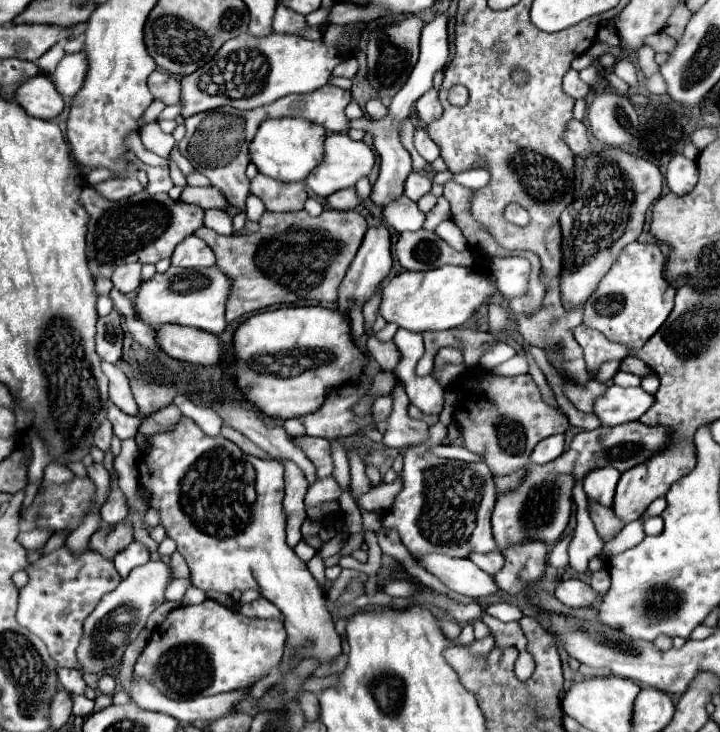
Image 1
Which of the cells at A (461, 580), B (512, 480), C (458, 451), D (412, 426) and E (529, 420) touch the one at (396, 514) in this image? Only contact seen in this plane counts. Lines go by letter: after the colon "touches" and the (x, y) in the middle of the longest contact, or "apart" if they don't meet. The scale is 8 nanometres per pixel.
A: touches (443, 554)
B: touches (495, 484)
C: touches (449, 458)
D: touches (421, 443)
E: touches (488, 468)

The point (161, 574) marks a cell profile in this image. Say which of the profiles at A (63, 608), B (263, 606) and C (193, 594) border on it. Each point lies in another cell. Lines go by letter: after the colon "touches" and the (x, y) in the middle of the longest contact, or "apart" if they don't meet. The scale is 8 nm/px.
A: touches (85, 621)
B: apart
C: apart

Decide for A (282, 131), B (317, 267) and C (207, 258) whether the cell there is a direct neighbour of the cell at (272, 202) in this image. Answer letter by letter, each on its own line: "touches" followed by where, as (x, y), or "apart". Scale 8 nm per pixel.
A: touches (279, 180)
B: touches (284, 211)
C: apart

